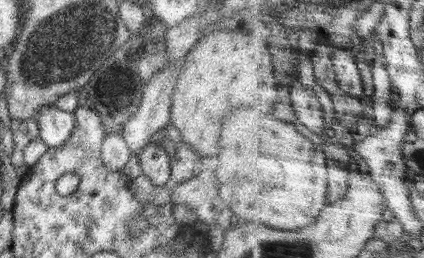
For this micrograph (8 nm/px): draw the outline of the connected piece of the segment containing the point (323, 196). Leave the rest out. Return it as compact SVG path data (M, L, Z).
M246 106L230 110L230 116L222 120L220 140L220 166L216 176L220 180L220 196L226 206L230 221L250 221L270 224L274 228L304 228L318 222L318 216L328 206L328 164L326 151L318 148L310 138L300 134L294 124L278 120L272 114L256 114Z

